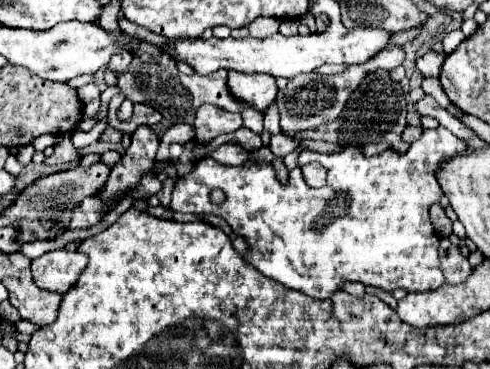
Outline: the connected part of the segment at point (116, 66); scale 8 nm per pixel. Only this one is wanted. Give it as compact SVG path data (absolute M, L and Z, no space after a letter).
M123 50L118 54L118 56L114 56L111 58L110 70L116 74L116 76L120 76L120 72L124 72L124 68L128 68L128 64L132 64L132 58L130 58L130 52L127 50Z

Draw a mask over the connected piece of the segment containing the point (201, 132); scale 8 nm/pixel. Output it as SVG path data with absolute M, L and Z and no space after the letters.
M202 104L196 112L196 120L192 124L194 138L200 144L212 142L216 136L233 132L243 125L240 113L224 112L222 108L216 108L214 104Z

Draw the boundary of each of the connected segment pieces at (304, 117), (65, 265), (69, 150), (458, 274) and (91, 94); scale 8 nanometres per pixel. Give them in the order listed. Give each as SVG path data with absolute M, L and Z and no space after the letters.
M388 46L380 54L376 54L370 62L362 66L348 66L342 74L338 76L322 76L318 72L310 74L300 74L288 80L288 86L278 92L276 96L276 106L280 112L280 128L284 134L296 134L296 132L306 132L312 128L318 128L322 124L330 124L332 120L338 118L342 112L344 104L348 102L348 96L360 86L366 74L376 72L378 68L394 70L404 62L404 50L400 46Z
M54 250L32 260L32 276L38 288L50 292L68 292L74 280L80 276L88 262L88 256L74 250Z
M73 132L64 134L64 142L62 142L60 146L54 148L54 154L46 157L45 164L59 165L66 164L66 162L76 162L76 160L80 160L80 152L78 152L76 146L73 146L71 141L72 134Z
M444 238L440 242L440 250L438 252L440 252L440 270L442 270L444 278L446 278L446 282L450 282L450 284L464 282L468 278L472 266L462 256L460 248L454 246L448 238Z
M88 84L88 86L80 88L80 90L78 90L78 94L80 94L80 100L82 100L84 104L88 104L88 102L92 102L92 100L96 100L96 98L100 96L100 90L98 90L98 86Z

